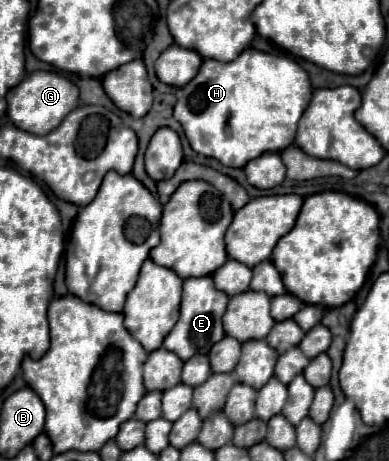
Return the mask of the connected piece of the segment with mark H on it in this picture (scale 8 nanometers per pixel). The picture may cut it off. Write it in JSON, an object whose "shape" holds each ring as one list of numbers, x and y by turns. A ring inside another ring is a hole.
{"shape":[[248,48,228,64,204,60,200,72,184,88,180,88,176,96,178,102,174,106,174,118,182,124,192,150,208,158,216,158,224,166,244,168,256,156,264,152,282,152,294,142,296,124,312,98,312,86,308,74,294,58]]}

